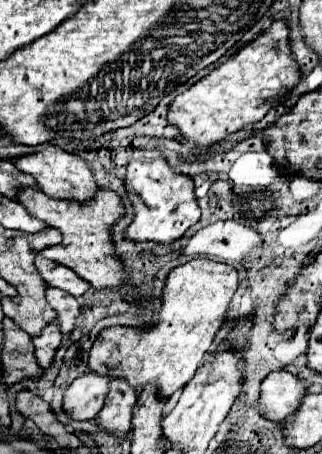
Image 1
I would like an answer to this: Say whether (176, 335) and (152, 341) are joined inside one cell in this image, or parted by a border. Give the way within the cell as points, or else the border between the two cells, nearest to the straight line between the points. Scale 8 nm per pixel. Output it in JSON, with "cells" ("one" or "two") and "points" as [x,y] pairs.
{"cells":"one","points":[[168,339]]}

